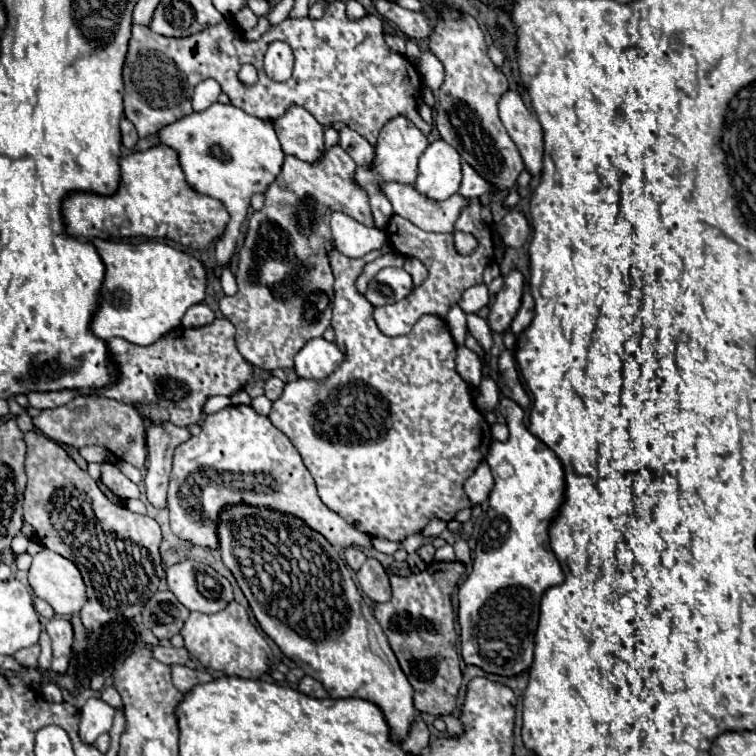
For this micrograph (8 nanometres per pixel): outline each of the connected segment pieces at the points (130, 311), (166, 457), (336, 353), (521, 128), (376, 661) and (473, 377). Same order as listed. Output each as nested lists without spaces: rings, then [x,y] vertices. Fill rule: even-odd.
[[[93,239],[91,243],[97,247],[99,257],[103,259],[105,269],[107,269],[105,281],[101,287],[101,297],[99,297],[99,311],[93,315],[93,321],[91,321],[93,333],[103,341],[113,339],[113,337],[121,337],[121,339],[127,339],[129,343],[135,343],[135,345],[151,345],[157,339],[161,339],[165,333],[169,333],[171,329],[179,327],[185,311],[191,305],[201,303],[207,295],[205,293],[207,291],[205,265],[181,249],[175,249],[175,247],[161,243],[161,241],[123,243],[123,241]]]
[[[143,417],[143,425],[145,425],[145,441],[149,449],[147,473],[145,473],[147,499],[155,507],[165,507],[175,447],[185,443],[191,437],[191,433],[189,429],[177,427],[173,423],[155,423],[151,417]]]
[[[325,339],[309,341],[297,355],[295,355],[295,373],[301,379],[325,379],[339,369],[343,361],[343,353],[337,349],[335,343]]]
[[[505,91],[499,99],[499,117],[515,141],[525,167],[531,175],[541,173],[543,165],[543,129],[535,117],[527,111],[517,91]]]
[[[225,505],[219,513],[217,537],[221,561],[237,579],[261,629],[279,649],[309,677],[317,677],[333,699],[357,697],[379,705],[389,721],[393,741],[403,741],[417,715],[417,709],[413,707],[413,687],[401,671],[387,636],[357,591],[351,571],[335,547],[303,519],[253,505]]]
[[[457,347],[457,373],[471,387],[473,399],[477,399],[479,397],[479,383],[481,383],[481,361],[467,347]]]

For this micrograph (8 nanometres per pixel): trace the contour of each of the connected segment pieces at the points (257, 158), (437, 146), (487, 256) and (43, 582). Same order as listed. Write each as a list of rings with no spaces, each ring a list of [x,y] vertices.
[[[213,103],[203,113],[191,113],[189,117],[183,117],[181,121],[167,125],[165,129],[161,129],[159,139],[161,143],[177,149],[181,169],[189,185],[193,185],[197,193],[219,199],[231,215],[223,235],[215,243],[217,265],[219,265],[217,275],[219,275],[221,265],[231,261],[231,255],[235,251],[235,241],[239,237],[241,223],[247,217],[251,197],[255,193],[265,193],[267,187],[273,185],[277,175],[281,173],[285,153],[275,135],[273,123],[257,119],[231,103],[229,105]]]
[[[445,139],[433,141],[419,159],[417,191],[429,199],[443,201],[459,191],[461,185],[461,155]]]
[[[477,201],[467,203],[467,207],[461,211],[459,219],[455,221],[455,231],[467,231],[471,235],[477,237],[479,247],[473,255],[459,255],[453,247],[453,235],[451,233],[427,233],[419,227],[415,227],[411,221],[393,215],[389,225],[387,225],[387,243],[391,245],[391,249],[399,255],[411,255],[415,259],[419,259],[429,275],[423,281],[423,285],[419,285],[409,297],[405,297],[405,301],[393,303],[393,305],[383,305],[383,307],[375,307],[373,317],[377,327],[389,335],[389,337],[397,337],[397,335],[407,335],[411,331],[411,327],[417,323],[417,319],[421,315],[437,315],[441,319],[445,319],[445,315],[449,313],[449,309],[459,301],[461,293],[473,285],[483,283],[483,269],[495,259],[493,253],[493,239],[491,239],[491,227],[481,219],[481,205]]]
[[[43,549],[33,557],[33,563],[29,567],[29,585],[39,599],[47,601],[53,607],[57,615],[75,615],[85,603],[85,583],[79,569],[69,559],[61,557],[51,549]]]

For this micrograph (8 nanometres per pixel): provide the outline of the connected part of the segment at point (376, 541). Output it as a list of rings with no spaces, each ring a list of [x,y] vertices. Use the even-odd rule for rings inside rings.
[[[373,537],[373,539],[371,539],[371,543],[373,543],[373,547],[375,547],[377,551],[387,553],[387,555],[393,555],[393,553],[399,549],[399,544],[395,541],[389,541],[389,539],[379,539],[379,537]]]

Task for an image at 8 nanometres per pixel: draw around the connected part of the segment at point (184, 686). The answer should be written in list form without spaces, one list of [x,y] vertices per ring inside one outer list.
[[[181,665],[171,667],[171,673],[173,673],[173,685],[175,685],[181,693],[191,691],[191,689],[193,689],[195,685],[199,685],[199,683],[209,683],[209,681],[213,681],[213,677],[211,677],[207,671],[193,671],[193,669],[181,667]]]

